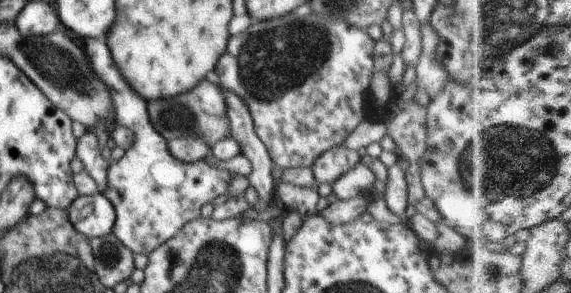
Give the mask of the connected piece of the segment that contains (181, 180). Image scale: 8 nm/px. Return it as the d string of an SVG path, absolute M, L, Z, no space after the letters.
M104 37L85 40L83 49L91 62L92 70L109 88L116 123L130 129L134 137L134 142L125 151L125 155L109 165L105 191L102 193L115 210L113 235L132 254L149 256L174 237L184 225L200 218L202 206L225 195L233 181L233 175L204 160L182 162L175 159L170 154L168 142L149 123L147 101L118 73Z

